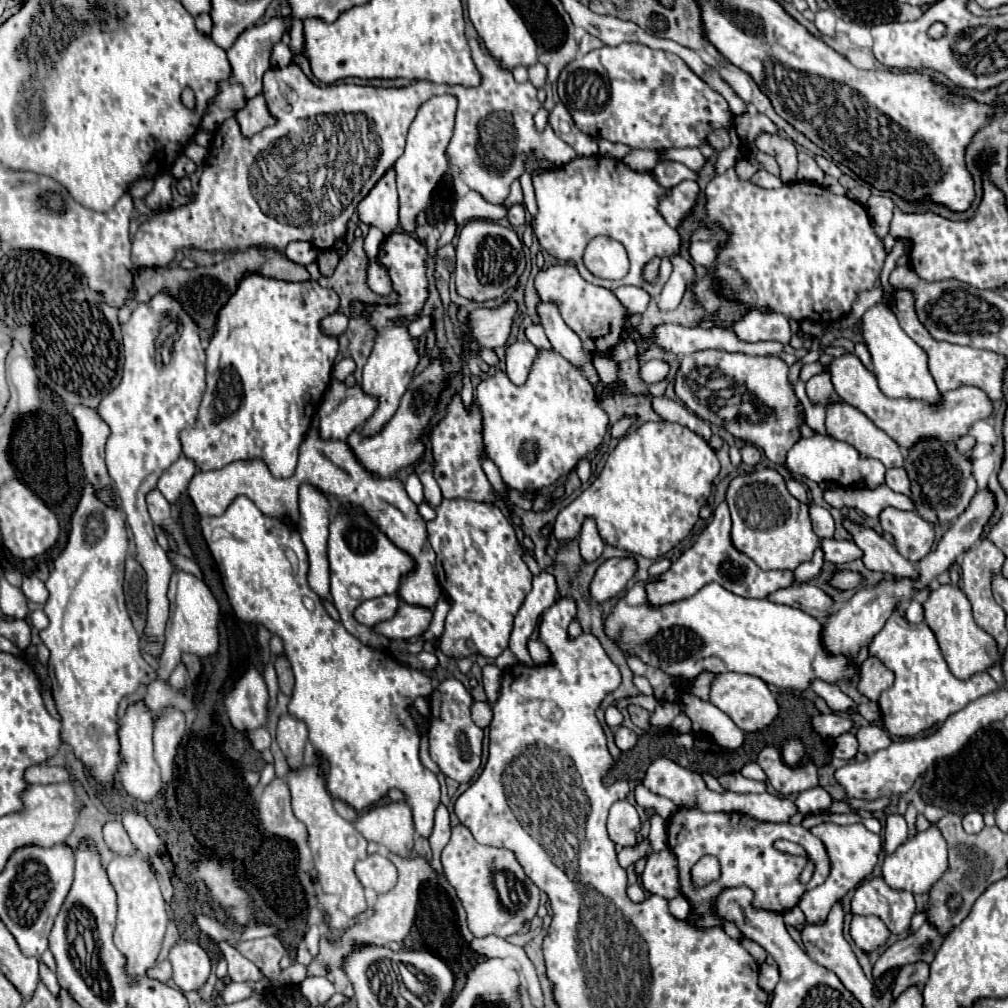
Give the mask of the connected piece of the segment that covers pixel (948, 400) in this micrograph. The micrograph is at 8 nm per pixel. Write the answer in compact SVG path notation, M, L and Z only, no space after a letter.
M823 353L819 361L827 367L837 395L849 405L857 407L869 419L873 419L873 423L877 423L877 427L883 429L903 449L911 449L925 439L953 443L955 439L967 435L971 423L987 419L993 411L987 395L977 387L959 387L955 391L947 391L941 395L941 405L929 405L919 399L889 399L881 393L875 375L853 353L843 353L841 357L831 357Z

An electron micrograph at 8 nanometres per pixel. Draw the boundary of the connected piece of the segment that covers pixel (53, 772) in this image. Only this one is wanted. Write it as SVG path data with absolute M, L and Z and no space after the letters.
M35 765L25 771L25 783L29 785L51 785L51 783L63 783L67 779L69 779L69 773L63 767Z

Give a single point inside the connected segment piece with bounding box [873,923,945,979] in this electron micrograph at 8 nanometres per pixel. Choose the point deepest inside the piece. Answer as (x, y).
(921, 946)

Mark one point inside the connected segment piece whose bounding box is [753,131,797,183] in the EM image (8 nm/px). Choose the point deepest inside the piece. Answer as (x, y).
(782, 149)

